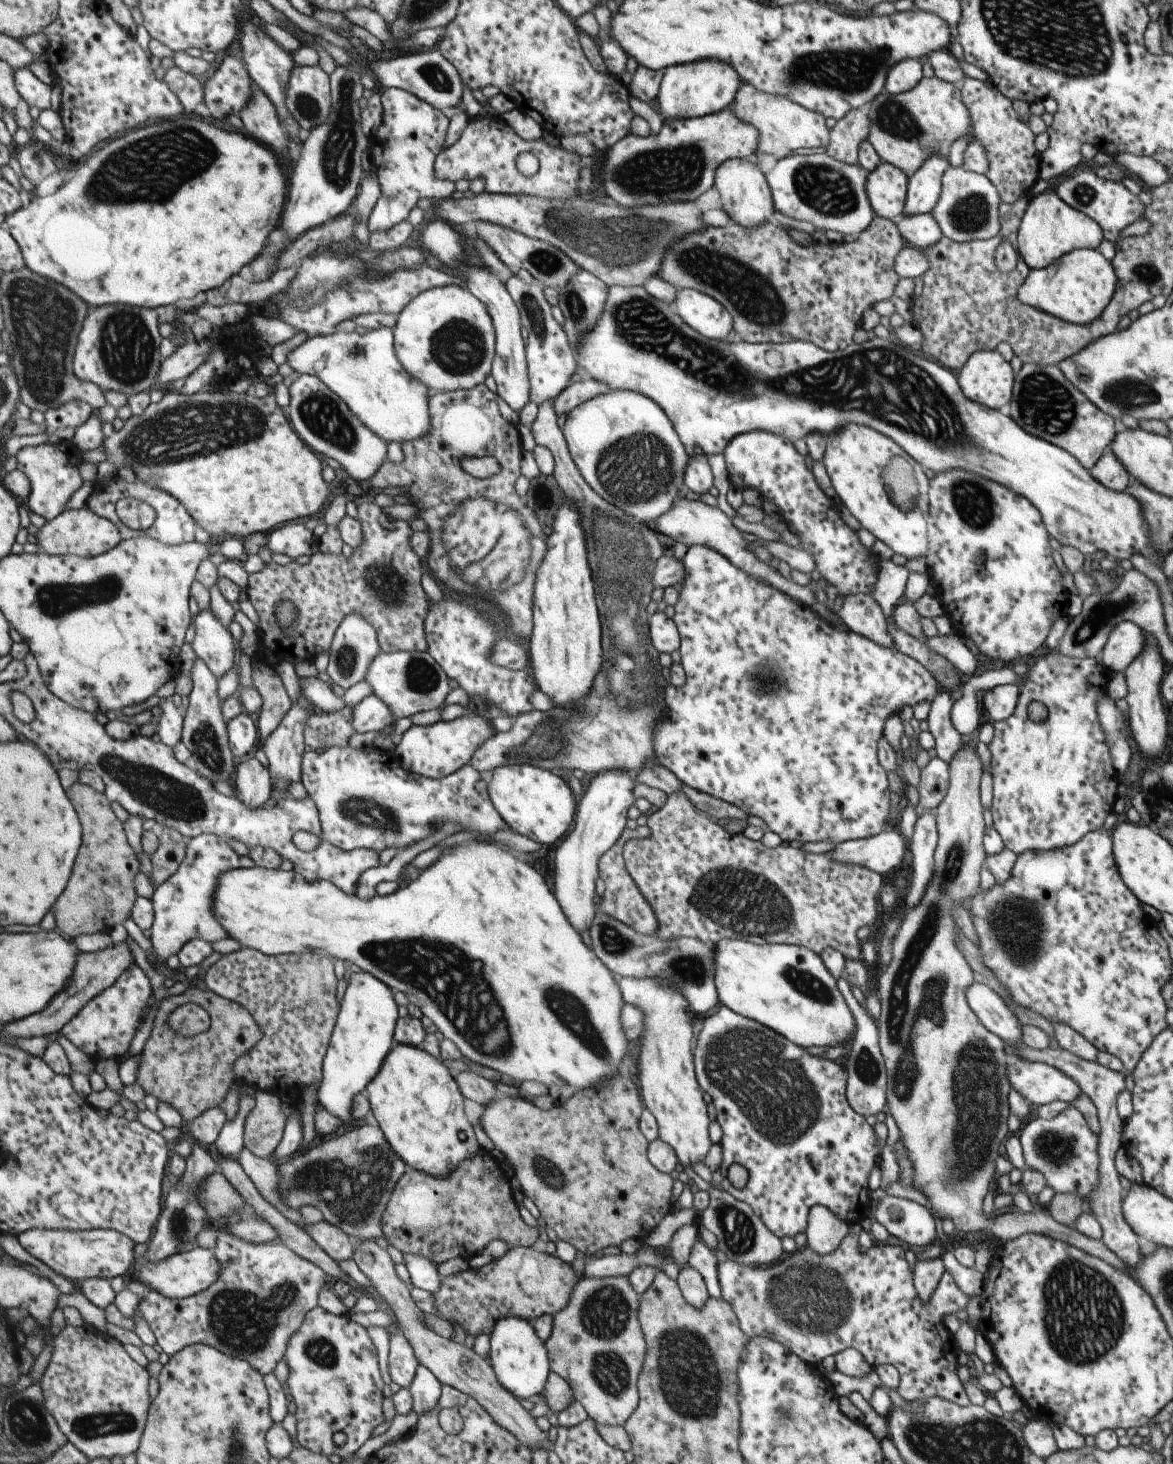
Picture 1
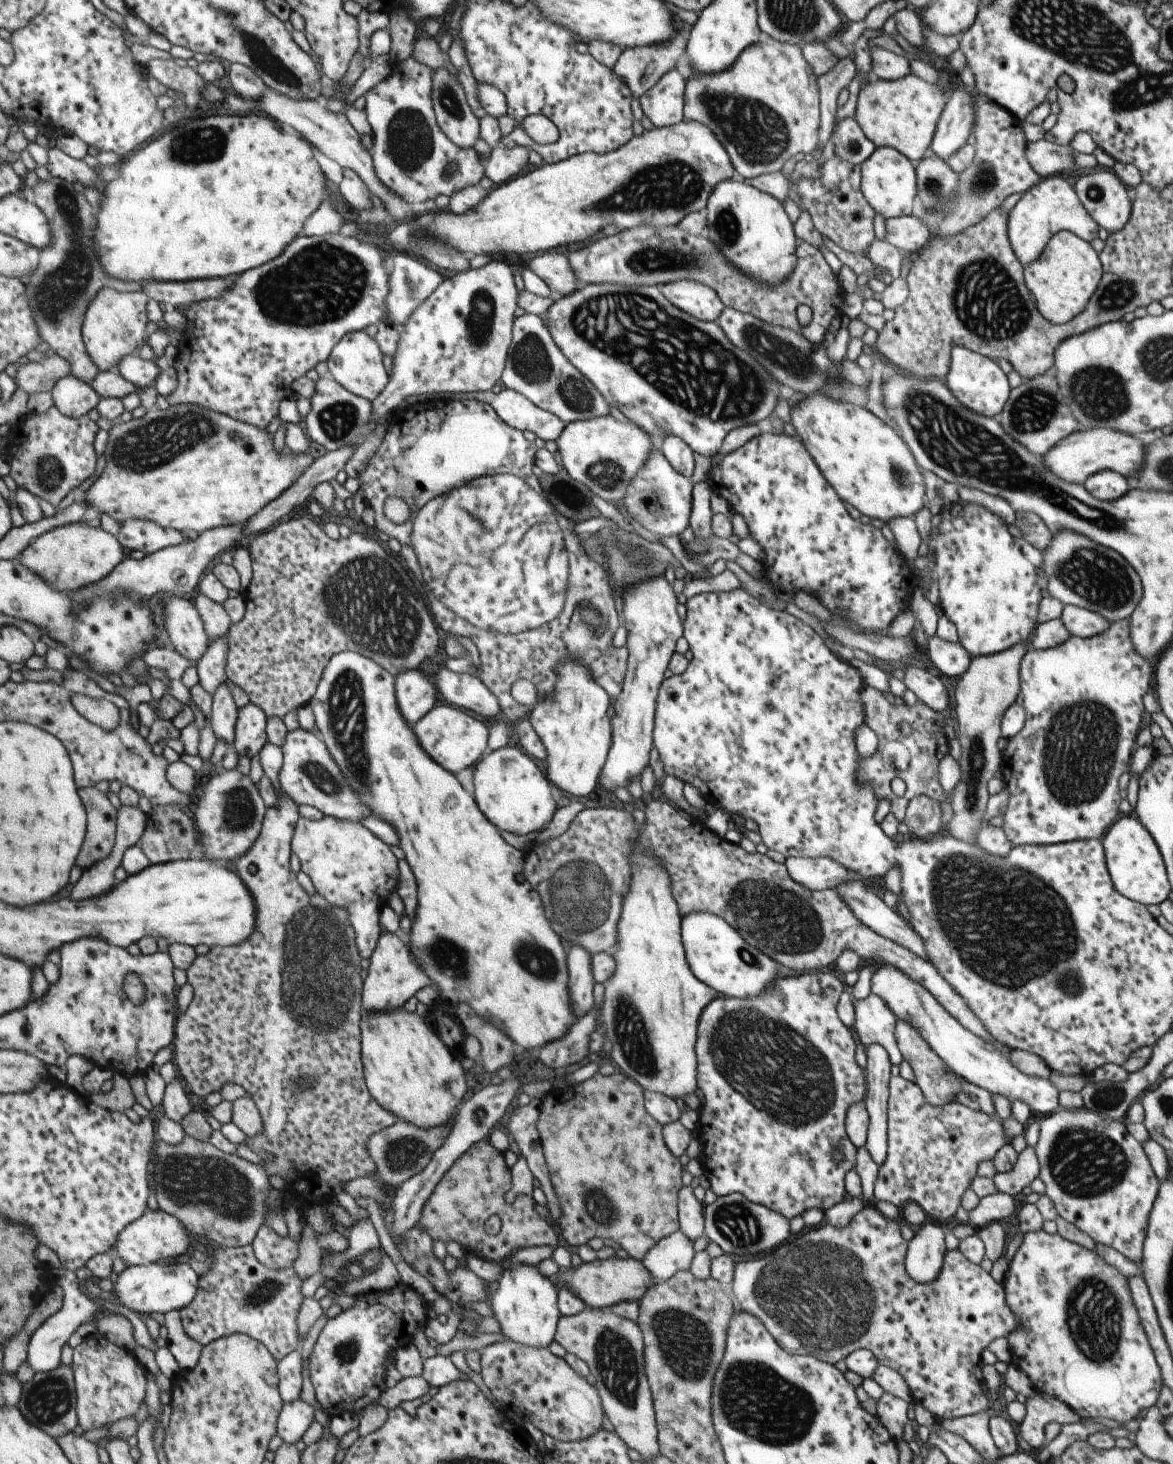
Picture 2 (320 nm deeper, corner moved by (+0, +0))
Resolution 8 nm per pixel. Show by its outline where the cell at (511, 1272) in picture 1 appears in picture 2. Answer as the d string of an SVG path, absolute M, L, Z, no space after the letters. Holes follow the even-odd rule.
M609 1257L595 1259L590 1263L583 1263L577 1268L560 1269L554 1275L560 1290L567 1287L570 1293L578 1296L589 1308L607 1309L623 1301L638 1301L643 1293L653 1285L651 1273L640 1260L634 1258Z

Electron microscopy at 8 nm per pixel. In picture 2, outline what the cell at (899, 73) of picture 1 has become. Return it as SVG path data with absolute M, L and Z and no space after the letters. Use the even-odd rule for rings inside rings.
M869 48L870 70L875 79L892 81L909 75L909 60L884 48Z

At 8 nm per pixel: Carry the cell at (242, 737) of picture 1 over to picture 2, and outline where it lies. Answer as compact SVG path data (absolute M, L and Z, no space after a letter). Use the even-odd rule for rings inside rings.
M255 703L239 709L235 750L239 756L255 758L268 743L268 714Z

